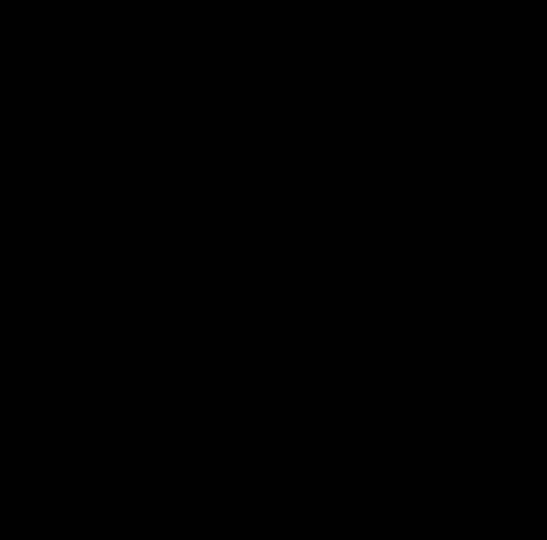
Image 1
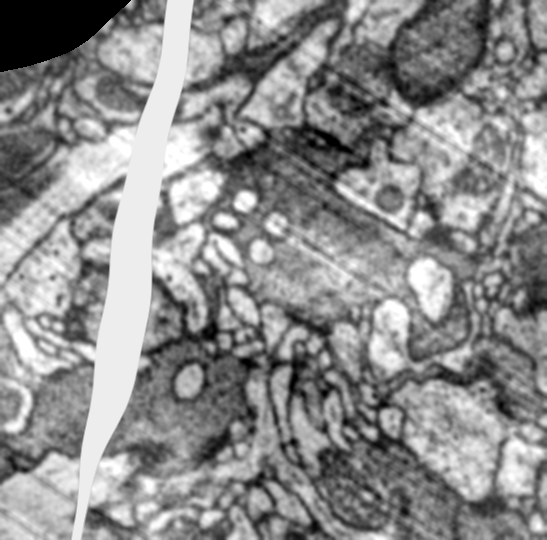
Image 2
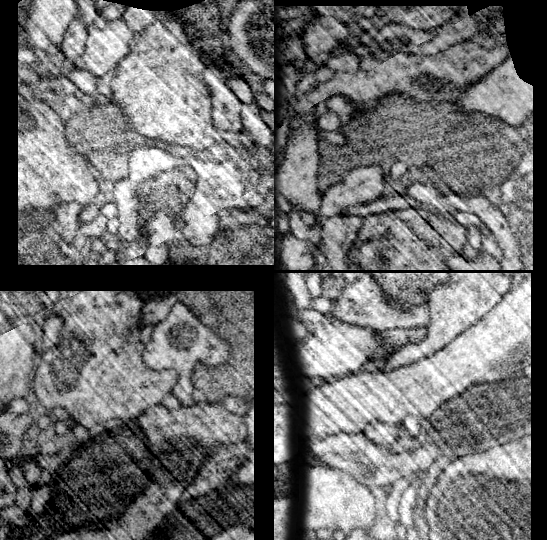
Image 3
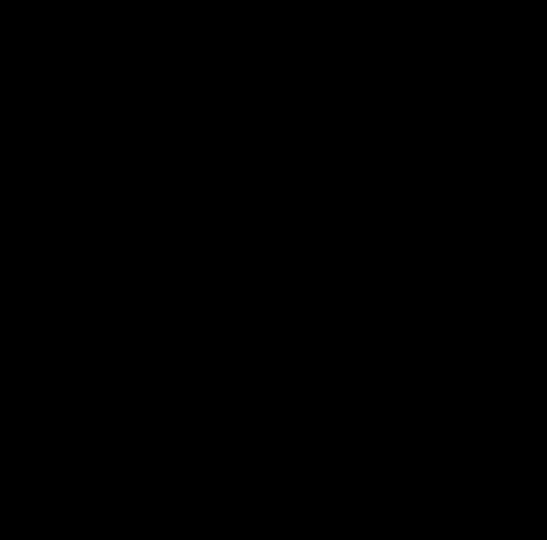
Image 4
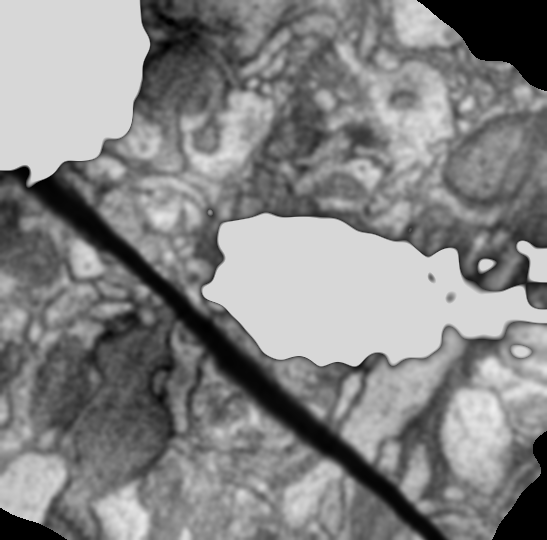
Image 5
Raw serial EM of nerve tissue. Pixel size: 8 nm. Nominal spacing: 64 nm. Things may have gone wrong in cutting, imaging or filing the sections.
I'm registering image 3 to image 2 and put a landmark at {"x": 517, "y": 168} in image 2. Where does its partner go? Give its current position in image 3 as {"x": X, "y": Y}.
{"x": 42, "y": 345}

